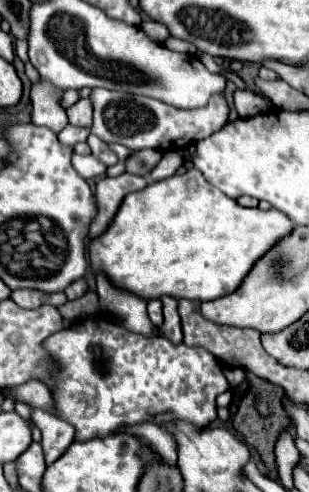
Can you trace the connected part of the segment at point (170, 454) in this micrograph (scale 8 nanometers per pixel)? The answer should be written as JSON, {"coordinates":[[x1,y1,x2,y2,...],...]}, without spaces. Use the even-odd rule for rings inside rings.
{"coordinates":[[142,423,138,427,132,427,132,435,146,437,154,449,166,459,166,463,176,463,176,439,170,435,170,431,164,431,162,427,154,423]]}

